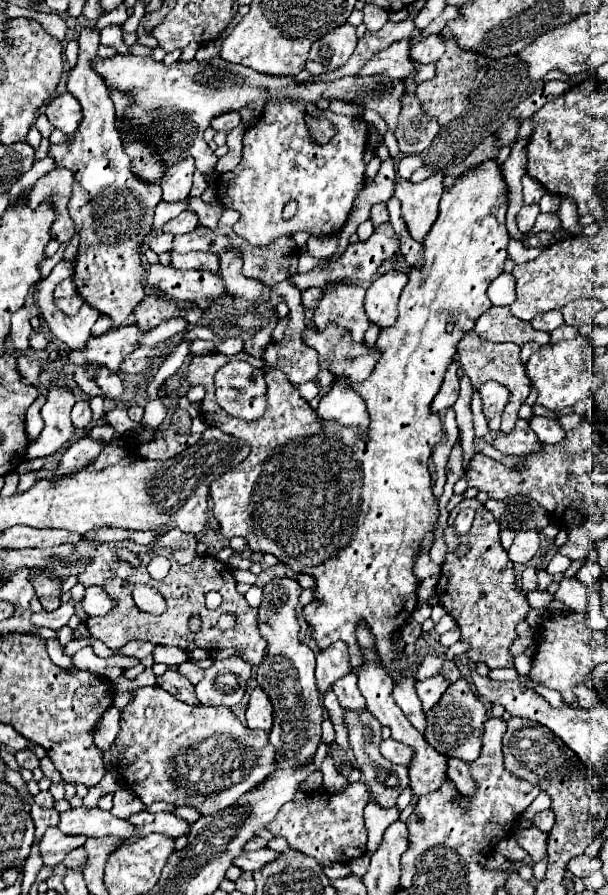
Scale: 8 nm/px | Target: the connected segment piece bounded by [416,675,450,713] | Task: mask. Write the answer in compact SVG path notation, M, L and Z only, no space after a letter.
M440 675L416 683L416 691L418 691L418 697L420 697L420 701L422 701L422 711L424 711L424 713L428 713L428 711L440 701L440 697L442 697L444 691L448 689L448 685L450 685L450 681L446 681L446 679L440 677Z

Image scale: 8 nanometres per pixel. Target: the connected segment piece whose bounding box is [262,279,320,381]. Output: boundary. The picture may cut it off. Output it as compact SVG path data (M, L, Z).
M286 279L271 287L271 290L282 294L290 309L290 327L286 337L278 343L270 343L262 355L262 361L270 369L304 369L304 381L312 381L320 367L318 355L312 347L308 347L302 339L306 329L304 305L301 303L301 291Z

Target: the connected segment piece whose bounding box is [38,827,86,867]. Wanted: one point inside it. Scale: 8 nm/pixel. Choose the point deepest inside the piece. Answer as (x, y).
(54, 845)

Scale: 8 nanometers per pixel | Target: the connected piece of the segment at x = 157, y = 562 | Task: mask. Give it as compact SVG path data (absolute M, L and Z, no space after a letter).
M158 555L148 565L147 570L154 580L163 579L170 569L170 561L168 558Z

